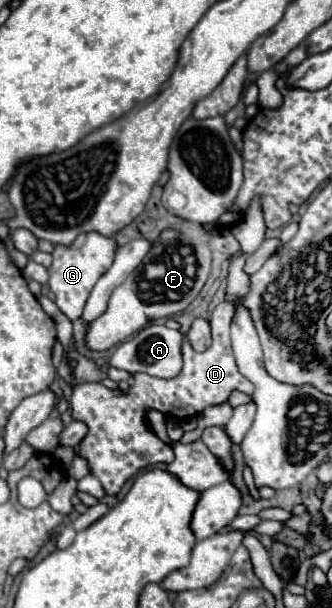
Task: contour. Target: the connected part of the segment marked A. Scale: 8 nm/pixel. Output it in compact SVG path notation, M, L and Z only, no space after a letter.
M149 325L143 331L139 331L135 337L129 341L121 343L115 353L111 355L111 367L129 371L129 373L147 373L153 377L163 377L163 379L173 379L181 373L183 359L181 359L181 343L183 343L183 333L173 331L165 325Z

